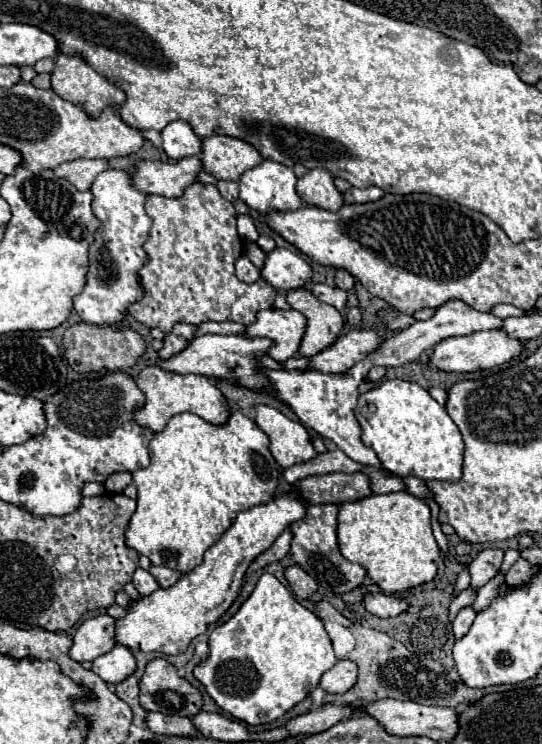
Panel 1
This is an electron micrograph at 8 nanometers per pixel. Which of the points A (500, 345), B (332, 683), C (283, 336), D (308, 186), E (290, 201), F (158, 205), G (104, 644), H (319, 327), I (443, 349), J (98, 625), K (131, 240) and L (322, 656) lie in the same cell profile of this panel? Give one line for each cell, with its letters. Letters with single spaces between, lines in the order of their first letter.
A I
B
C
D
E
F
G J
H
K
L

